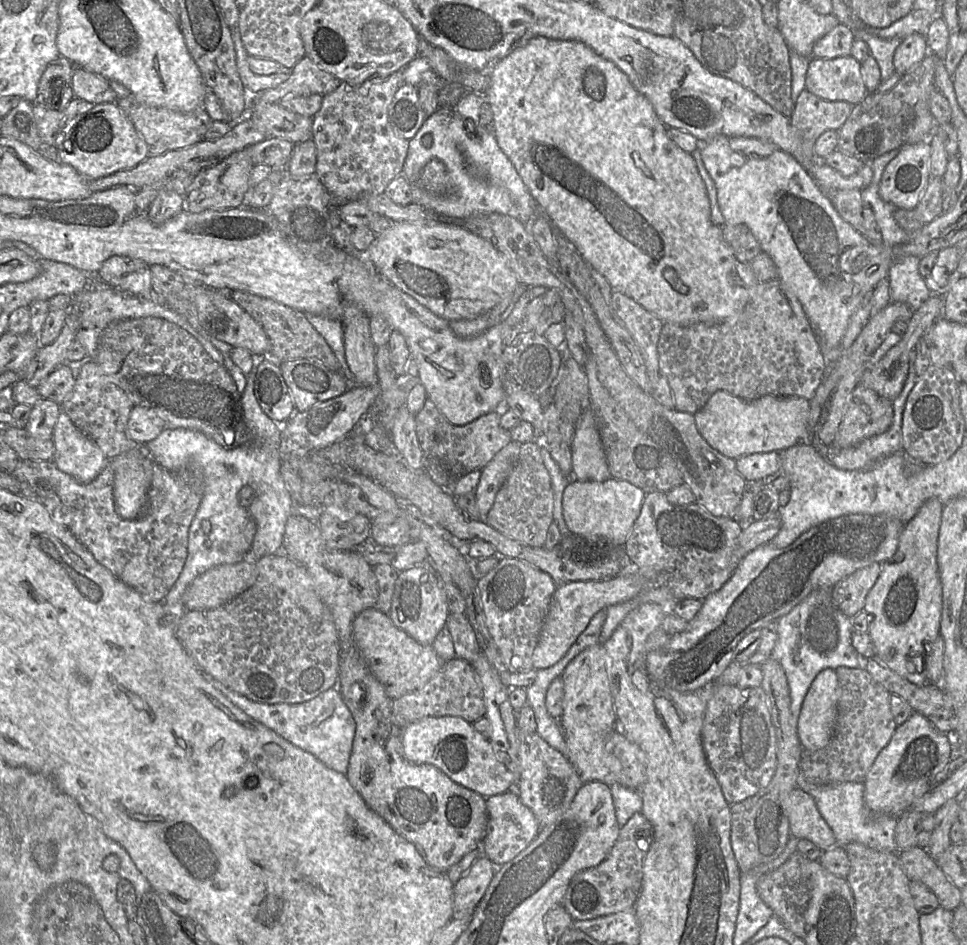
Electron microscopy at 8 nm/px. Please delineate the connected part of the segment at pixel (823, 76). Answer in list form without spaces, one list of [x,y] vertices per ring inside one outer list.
[[[852,55],[831,59],[811,57],[805,86],[822,99],[845,101],[853,106],[868,93],[862,64]]]

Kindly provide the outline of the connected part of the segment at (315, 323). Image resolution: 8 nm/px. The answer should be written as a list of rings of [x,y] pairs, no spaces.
[[[303,312],[310,324],[325,339],[340,364],[340,372],[352,384],[352,373],[346,362],[344,330],[340,319]]]

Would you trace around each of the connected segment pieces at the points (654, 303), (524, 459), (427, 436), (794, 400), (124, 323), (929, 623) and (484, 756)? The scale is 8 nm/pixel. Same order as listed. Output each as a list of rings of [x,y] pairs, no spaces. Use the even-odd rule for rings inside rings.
[[[536,36],[496,62],[488,74],[490,82],[485,91],[485,102],[493,113],[493,132],[498,146],[512,162],[538,208],[575,246],[582,258],[607,279],[612,291],[632,298],[663,323],[681,326],[719,323],[743,310],[759,281],[749,263],[737,260],[723,238],[722,227],[712,222],[706,186],[692,154],[682,150],[669,137],[668,128],[659,119],[651,102],[631,84],[623,71],[580,41]]]
[[[536,441],[520,446],[518,460],[498,490],[484,521],[504,536],[521,544],[544,547],[547,531],[553,522],[554,493],[550,475],[544,466],[540,446]]]
[[[430,398],[415,415],[415,429],[419,445],[427,458],[441,461],[453,478],[459,478],[473,470],[482,470],[493,457],[512,441],[510,431],[500,425],[498,411],[486,413],[475,420],[454,425],[438,410]]]
[[[719,390],[693,415],[703,438],[734,460],[753,453],[784,451],[799,443],[809,442],[810,403],[799,396],[764,395],[746,400]]]
[[[154,317],[116,321],[110,324],[102,333],[93,361],[110,378],[111,382],[123,390],[134,406],[141,406],[154,411],[163,420],[166,429],[185,428],[198,431],[226,449],[233,449],[254,441],[254,436],[244,419],[241,396],[228,370],[223,364],[214,361],[194,336],[174,323]]]
[[[930,498],[907,523],[899,536],[896,553],[881,563],[881,573],[866,596],[863,610],[871,616],[868,634],[875,648],[875,657],[883,665],[916,685],[927,680],[927,656],[932,643],[940,635],[942,613],[942,586],[939,576],[937,552],[944,504]]]
[[[455,716],[424,717],[400,729],[401,752],[409,762],[434,765],[452,781],[485,798],[516,789],[515,775],[502,761],[506,757],[498,755],[472,723]]]

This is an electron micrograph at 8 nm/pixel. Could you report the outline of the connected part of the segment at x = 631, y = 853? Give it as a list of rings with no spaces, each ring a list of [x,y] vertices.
[[[642,812],[635,813],[627,821],[627,823],[625,823],[622,827],[620,827],[618,838],[617,838],[615,844],[613,845],[610,853],[608,854],[608,856],[599,865],[592,867],[592,868],[589,868],[589,869],[582,870],[572,878],[572,880],[569,884],[569,887],[565,893],[562,904],[564,905],[565,909],[567,910],[567,912],[570,914],[570,916],[572,917],[572,919],[574,921],[576,921],[576,920],[590,920],[590,919],[594,919],[594,918],[597,918],[600,916],[614,914],[617,912],[634,910],[634,906],[635,906],[635,903],[638,899],[638,895],[639,895],[639,892],[640,892],[641,886],[642,886],[643,860],[644,860],[644,856],[645,856],[645,853],[647,852],[647,847],[648,847],[647,842],[645,843],[645,841],[646,841],[645,834],[650,835],[649,833],[645,833],[645,828],[650,828],[649,822],[643,816]]]

